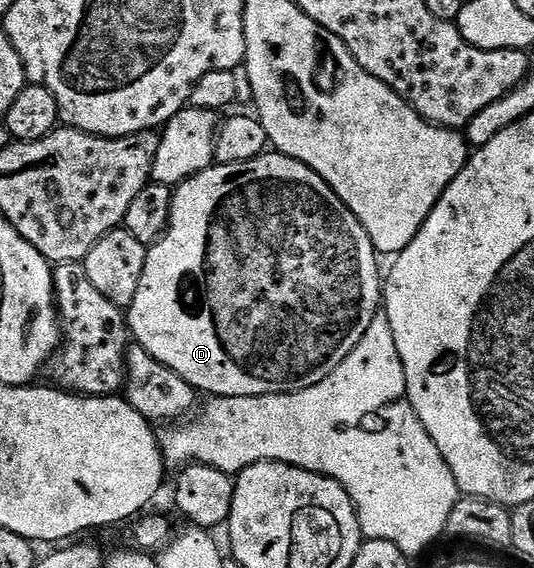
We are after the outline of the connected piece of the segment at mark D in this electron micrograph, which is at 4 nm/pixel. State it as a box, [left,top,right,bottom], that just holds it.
[127,151,383,397]

